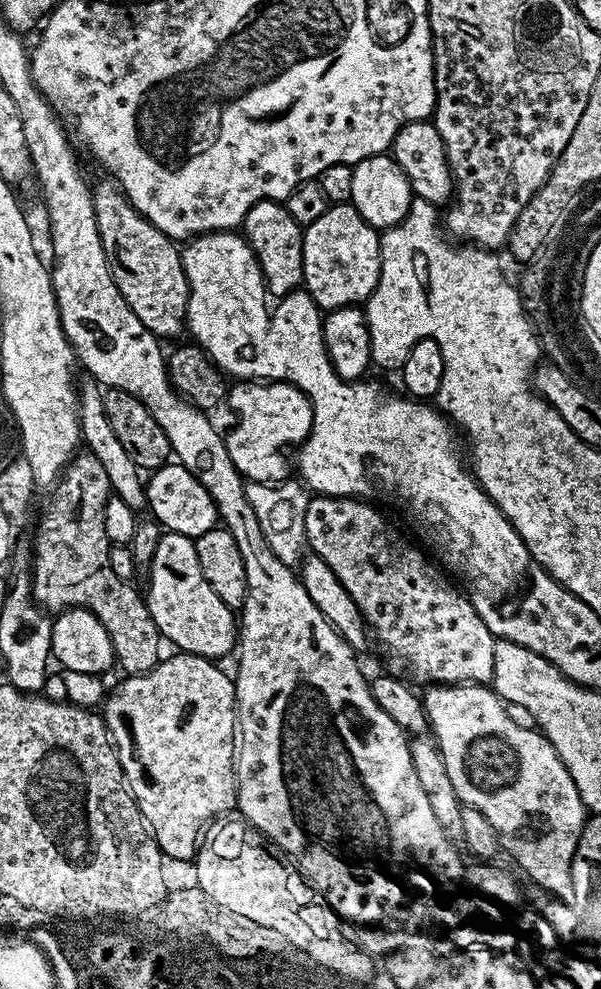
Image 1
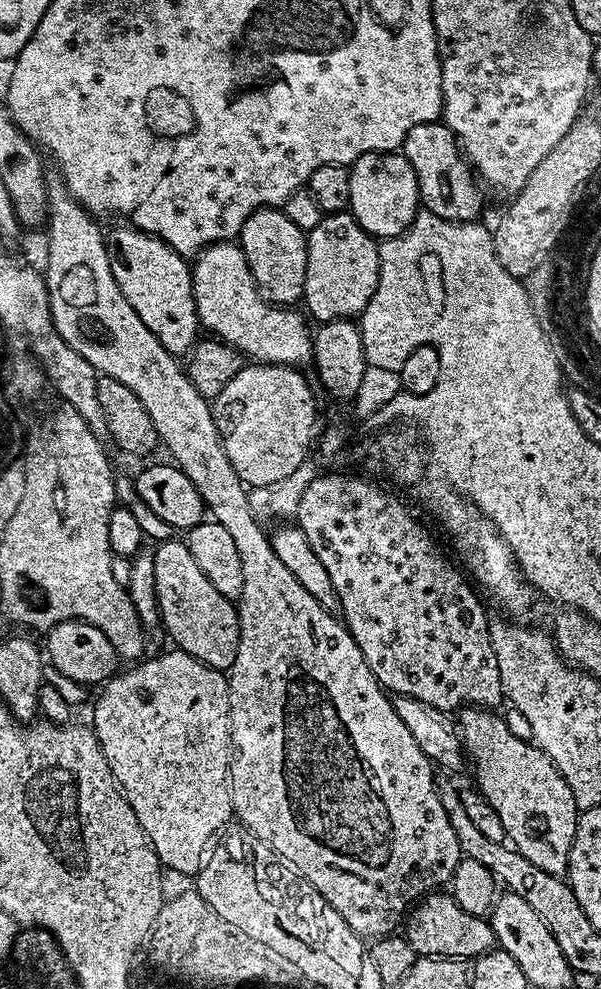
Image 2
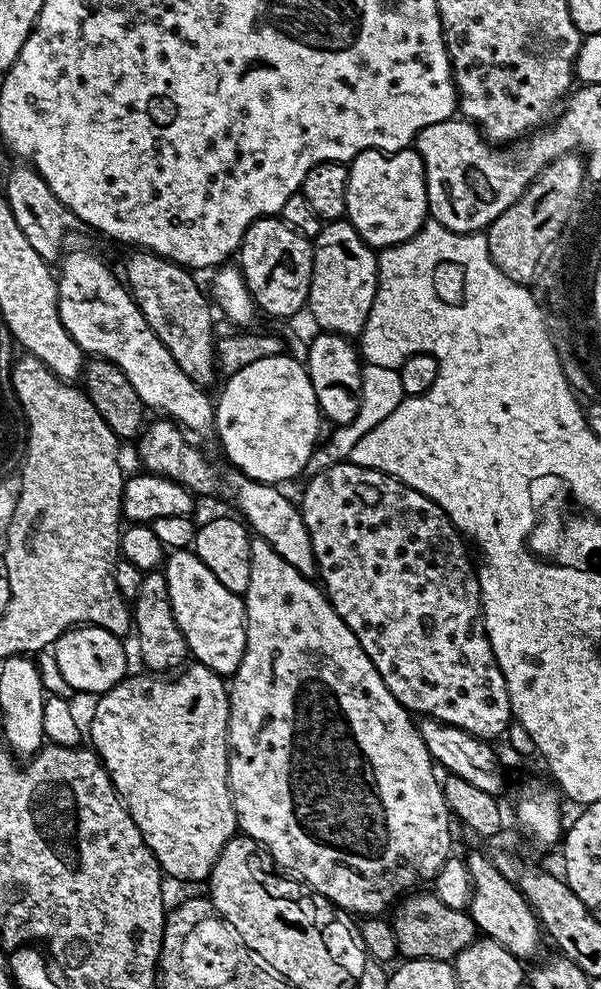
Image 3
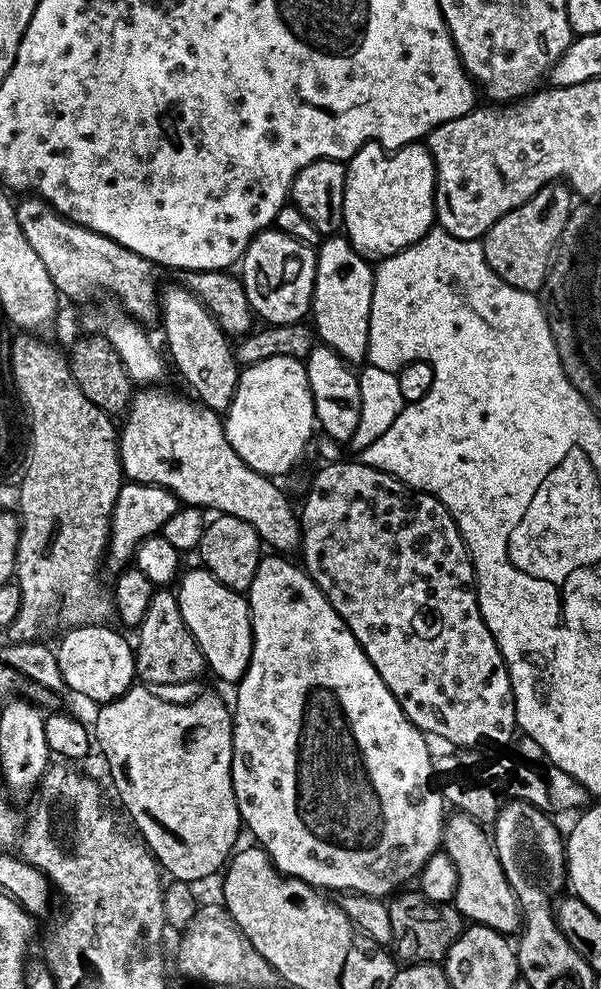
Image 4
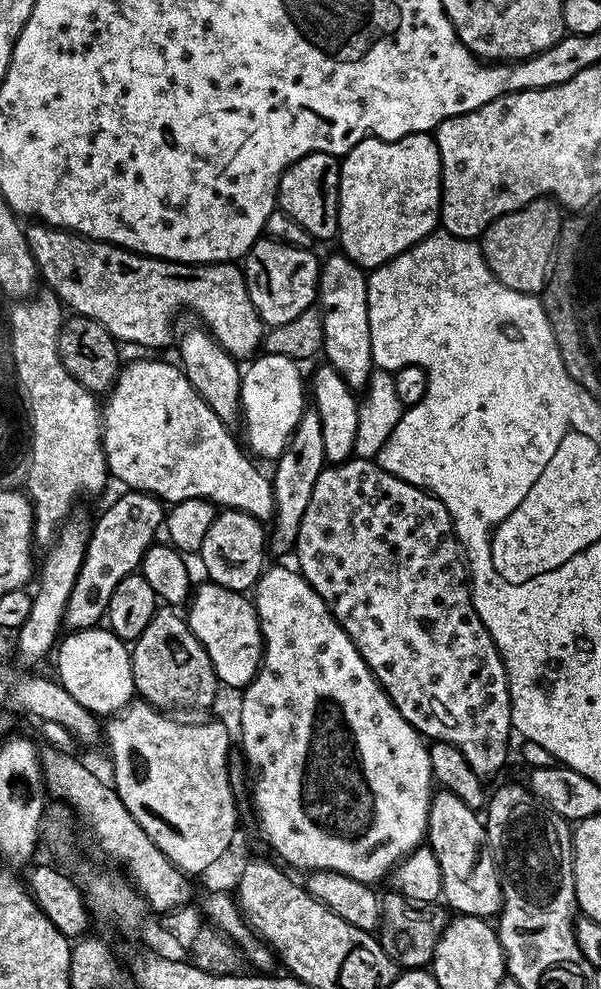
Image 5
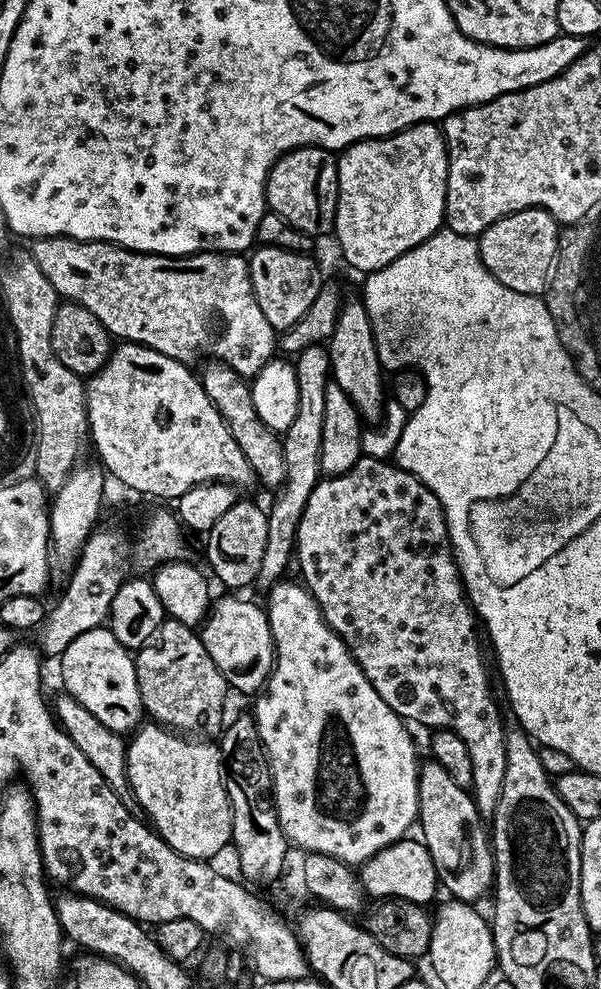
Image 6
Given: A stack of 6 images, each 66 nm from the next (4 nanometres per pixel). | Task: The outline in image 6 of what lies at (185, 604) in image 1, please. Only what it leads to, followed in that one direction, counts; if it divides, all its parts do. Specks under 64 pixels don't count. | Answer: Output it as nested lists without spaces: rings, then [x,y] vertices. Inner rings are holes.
[[[224,594],[213,603],[207,620],[199,629],[206,654],[214,658],[214,666],[228,682],[229,689],[256,694],[268,683],[268,675],[276,662],[276,643],[270,630],[268,613],[252,600],[235,600],[235,595]]]

